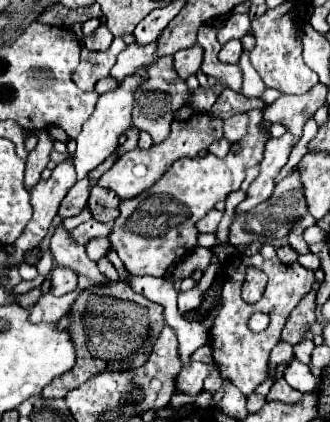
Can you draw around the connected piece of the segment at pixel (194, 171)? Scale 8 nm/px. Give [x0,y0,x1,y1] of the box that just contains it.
[109,109,271,277]

